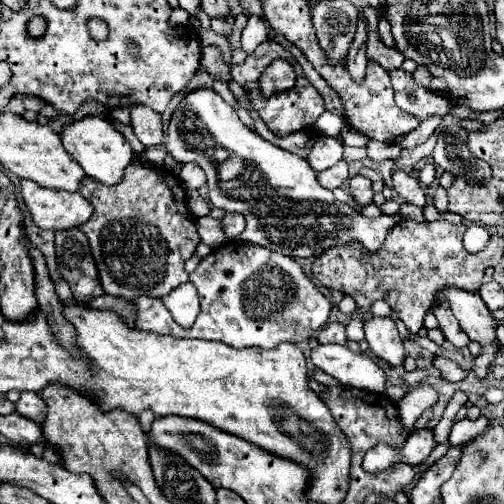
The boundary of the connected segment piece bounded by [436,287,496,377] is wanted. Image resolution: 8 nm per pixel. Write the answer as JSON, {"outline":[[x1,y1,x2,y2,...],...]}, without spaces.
{"outline":[[444,287,436,293,436,303,448,303,468,337,482,343,482,353,476,357,474,371,478,377,486,377,492,361,496,359,496,321,492,319,484,301,476,293,456,287]]}

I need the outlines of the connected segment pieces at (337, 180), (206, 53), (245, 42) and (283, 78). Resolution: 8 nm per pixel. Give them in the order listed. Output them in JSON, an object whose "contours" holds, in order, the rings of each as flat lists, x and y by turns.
{"contours":[[[338,161,334,167,318,173,318,181,320,181,320,185,326,187,326,189,336,189,336,187,340,187,346,177,348,177,346,161]],[[204,47,202,49,200,63,212,77,218,77,222,81,230,79,230,69,222,63,222,55,220,55,220,51,214,51,214,47]],[[250,17,248,25,242,31,242,49,246,51,246,55,252,55,254,49,268,39,268,31,266,31,266,23,262,17]],[[278,59,272,65,268,65,258,81,264,97,272,97,276,91,290,89,294,83,296,83,296,73,294,73,292,65,284,59]]]}

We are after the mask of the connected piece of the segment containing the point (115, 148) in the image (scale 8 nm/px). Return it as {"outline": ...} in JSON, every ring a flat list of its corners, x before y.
{"outline":[[86,115,80,121,72,121,66,123,60,131,60,139,64,149,80,163,80,167,84,169,86,175,98,179,100,183,106,185,114,185,122,179,124,167,132,161,134,151,132,147,126,143,126,139,114,129,114,125,104,119,104,117,96,117,96,115]]}

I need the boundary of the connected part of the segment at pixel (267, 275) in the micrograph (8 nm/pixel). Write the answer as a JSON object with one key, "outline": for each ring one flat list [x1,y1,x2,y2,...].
{"outline":[[230,241,216,247,214,253,198,263,196,271,190,275,190,283,194,283,200,297,200,315,192,327,180,327,172,321,162,301,152,297,138,297,134,301,134,327,174,337,222,341,236,349,274,349,280,343,300,343,314,337,326,327,330,315,330,301,306,277,296,259,252,243]]}

